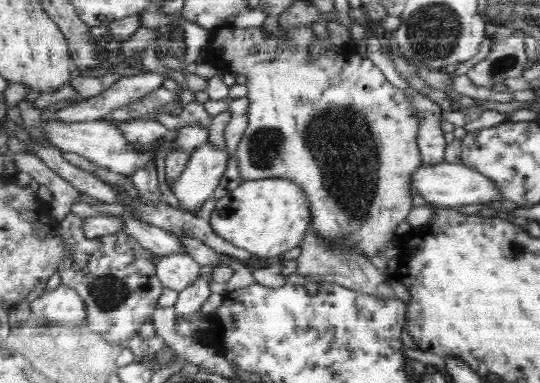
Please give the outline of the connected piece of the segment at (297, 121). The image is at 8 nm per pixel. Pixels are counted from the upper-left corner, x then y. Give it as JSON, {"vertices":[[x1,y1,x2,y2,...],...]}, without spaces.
{"vertices":[[303,25,299,27,297,35,291,35,289,29,285,31,285,39,275,39,277,35,271,35,269,31,265,31,263,27,245,27,245,29,229,29,229,27,217,28,215,37,207,43,203,49,203,59,206,63,215,65,219,70,229,71,237,74,243,74,247,77,246,86,249,89,248,99,250,102,248,117,248,125,243,137,236,145,236,163,238,163,238,173,244,181,258,180,263,178,289,178,293,180,305,190,307,200,311,205,311,224,316,233,320,235,326,242,331,245,339,245,340,242,351,242,356,249,359,246,359,253,370,258,384,251,387,247,391,247,391,239,397,238,394,234,395,228,399,223,407,221,411,209,412,195,410,181,413,173,417,171,418,166,422,163,421,152,417,145,418,129,419,129,419,110,416,110,414,103,407,99,407,95,401,95,401,89,391,84,385,77,385,74,375,66,371,59,359,59,357,57,341,57,335,51,335,45,327,43,325,51,321,53,321,57,311,59,309,57,309,45,315,41,315,33,311,29,311,25]]}

